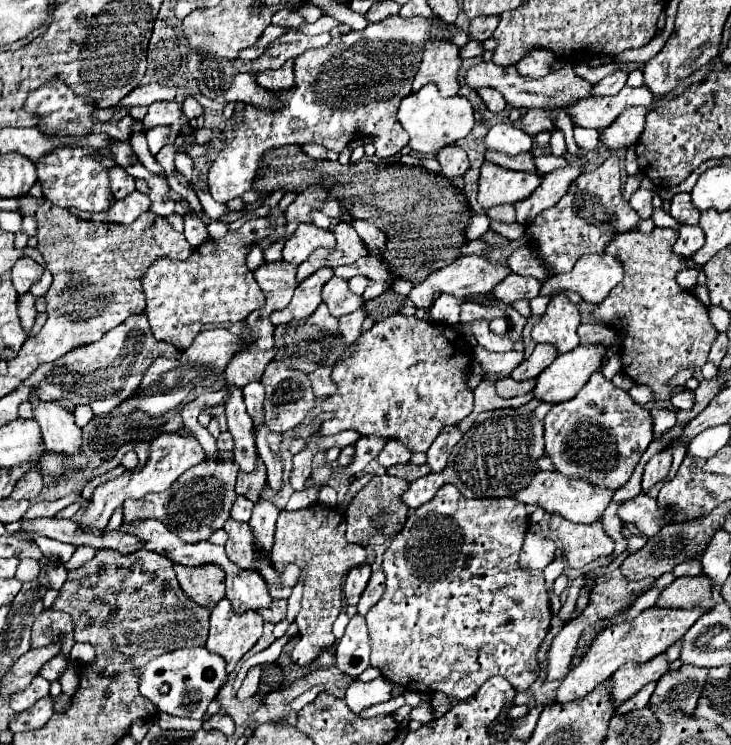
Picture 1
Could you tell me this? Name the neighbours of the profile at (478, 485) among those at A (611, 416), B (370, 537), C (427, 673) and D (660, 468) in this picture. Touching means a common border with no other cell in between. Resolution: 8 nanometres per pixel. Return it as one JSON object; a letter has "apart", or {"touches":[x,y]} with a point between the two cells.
{"A":{"touches":[543,437]},"B":{"touches":[402,499]},"C":{"touches":[461,494]},"D":"apart"}

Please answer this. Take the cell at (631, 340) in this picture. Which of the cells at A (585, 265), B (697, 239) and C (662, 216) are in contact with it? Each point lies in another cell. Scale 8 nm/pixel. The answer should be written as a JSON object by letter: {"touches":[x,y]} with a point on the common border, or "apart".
{"A":{"touches":[620,281]},"B":{"touches":[674,243]},"C":{"touches":[667,226]}}

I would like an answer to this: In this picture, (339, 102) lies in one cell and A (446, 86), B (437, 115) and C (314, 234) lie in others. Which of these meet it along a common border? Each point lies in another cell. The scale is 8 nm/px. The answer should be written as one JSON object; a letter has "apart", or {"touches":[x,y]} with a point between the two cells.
{"A":{"touches":[418,64]},"B":{"touches":[400,122]},"C":"apart"}

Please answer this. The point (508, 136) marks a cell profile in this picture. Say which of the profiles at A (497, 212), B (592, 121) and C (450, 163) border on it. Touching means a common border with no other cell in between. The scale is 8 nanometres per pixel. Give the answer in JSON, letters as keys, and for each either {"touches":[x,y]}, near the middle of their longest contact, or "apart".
{"A":"apart","B":"apart","C":"apart"}

